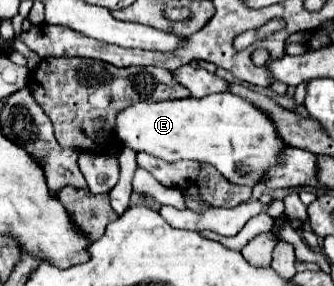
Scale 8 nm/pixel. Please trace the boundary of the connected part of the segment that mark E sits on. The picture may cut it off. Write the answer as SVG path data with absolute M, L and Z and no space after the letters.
M229 92L203 98L131 104L117 114L115 136L121 146L135 152L147 152L165 162L195 160L211 164L229 182L247 186L261 182L265 170L277 162L277 154L285 146L273 122L261 110Z

